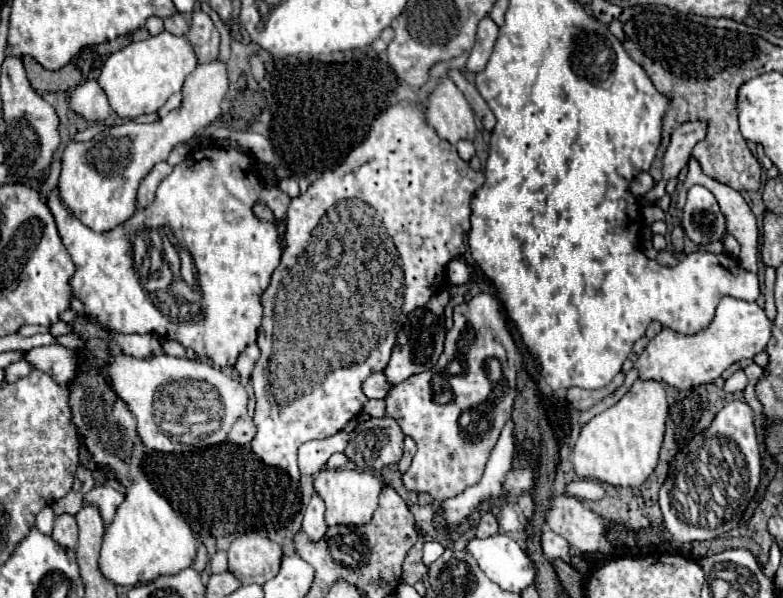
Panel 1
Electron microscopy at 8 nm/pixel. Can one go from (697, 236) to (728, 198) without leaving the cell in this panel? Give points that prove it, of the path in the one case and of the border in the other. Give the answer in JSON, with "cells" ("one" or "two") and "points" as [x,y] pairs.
{"cells":"two","points":[[687,193],[696,184],[706,187],[713,193],[726,221],[726,234]]}

